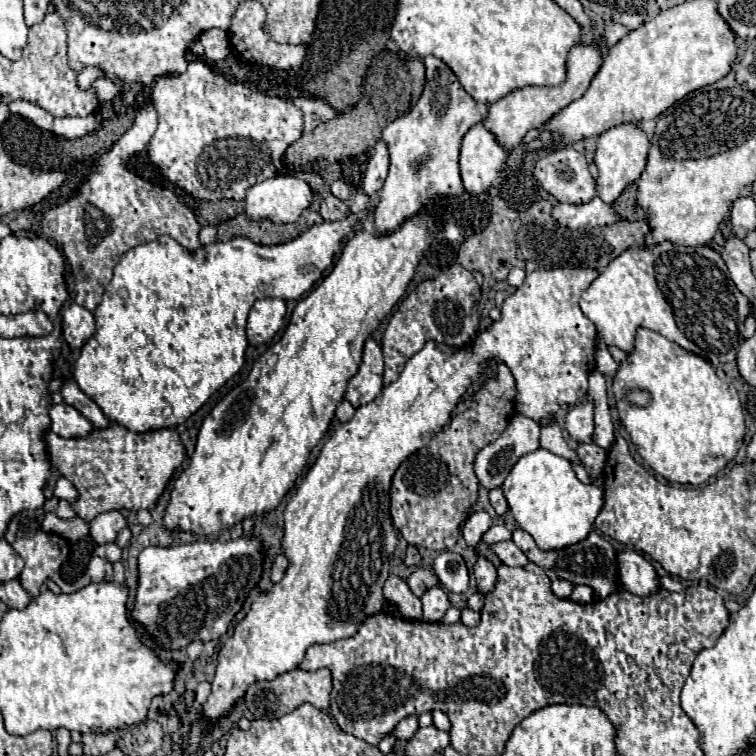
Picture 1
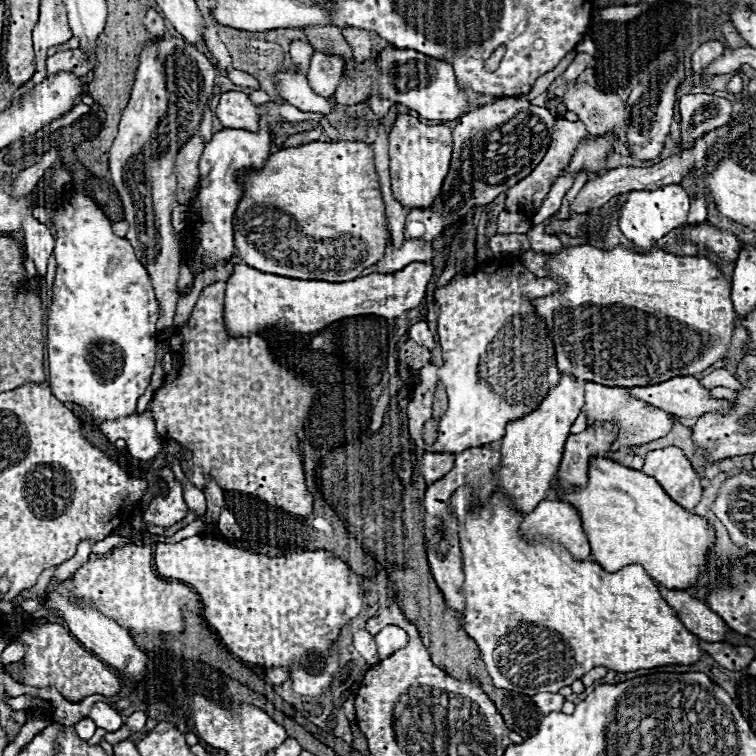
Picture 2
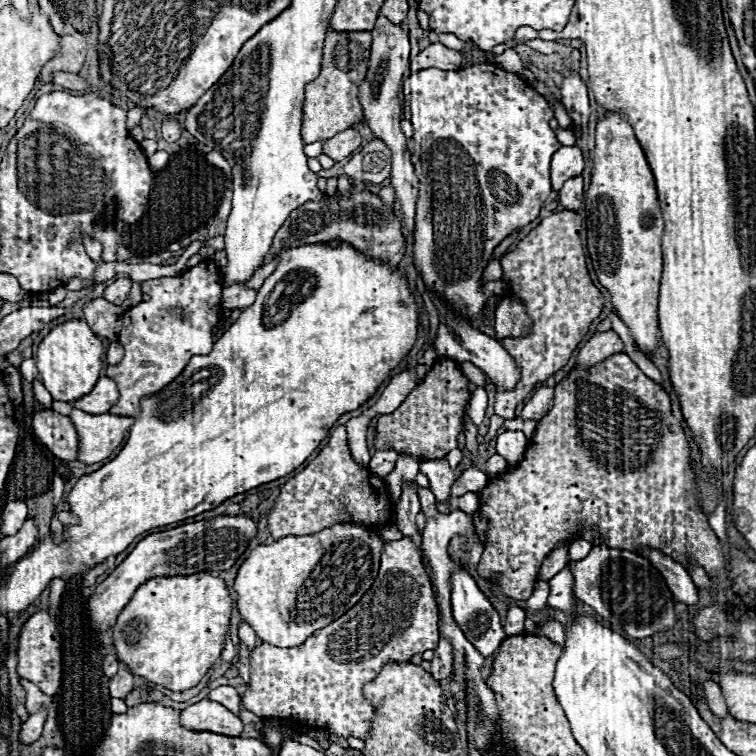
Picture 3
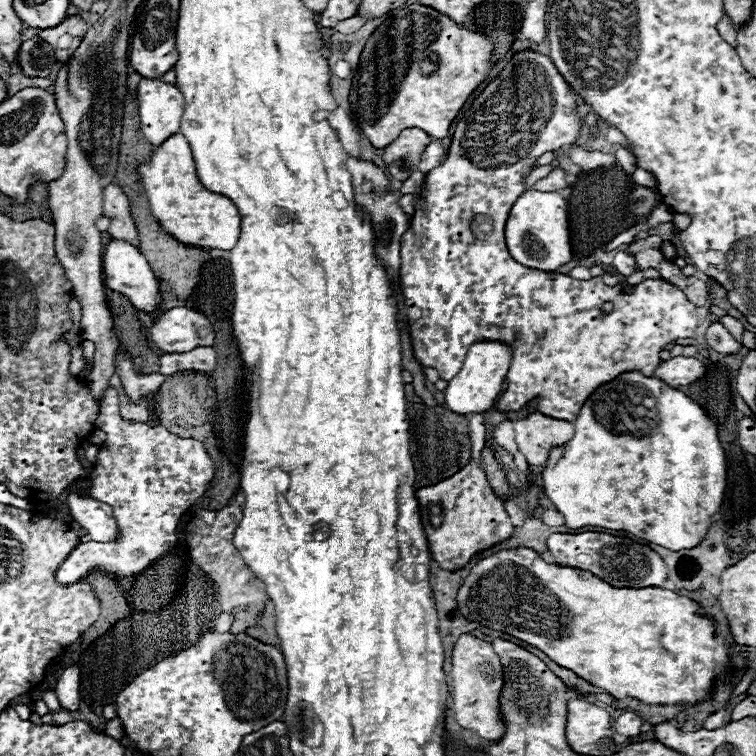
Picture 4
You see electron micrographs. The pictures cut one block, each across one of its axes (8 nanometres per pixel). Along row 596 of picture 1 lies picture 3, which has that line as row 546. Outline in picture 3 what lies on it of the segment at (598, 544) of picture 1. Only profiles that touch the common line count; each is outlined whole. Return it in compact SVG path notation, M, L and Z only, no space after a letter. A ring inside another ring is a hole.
M604 544L594 546L590 554L580 560L580 562L568 562L572 574L574 574L574 596L588 604L598 616L602 616L614 630L626 632L630 638L648 638L658 632L668 632L676 624L676 614L674 614L674 600L672 592L662 584L662 574L640 554L628 552L628 550L614 550L606 548Z

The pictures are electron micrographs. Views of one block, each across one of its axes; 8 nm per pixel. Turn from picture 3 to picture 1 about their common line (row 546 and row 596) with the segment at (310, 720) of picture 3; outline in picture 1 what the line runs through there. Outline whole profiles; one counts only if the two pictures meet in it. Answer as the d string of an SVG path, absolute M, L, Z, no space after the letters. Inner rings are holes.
M388 576L384 584L384 598L396 606L396 610L408 618L408 620L420 620L422 622L422 602L412 594L408 588L408 582L400 576Z

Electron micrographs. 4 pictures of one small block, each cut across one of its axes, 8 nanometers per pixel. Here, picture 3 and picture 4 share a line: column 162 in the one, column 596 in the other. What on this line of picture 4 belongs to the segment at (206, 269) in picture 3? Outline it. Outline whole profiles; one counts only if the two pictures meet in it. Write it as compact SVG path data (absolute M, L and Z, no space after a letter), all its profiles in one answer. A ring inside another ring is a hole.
M536 50L516 52L510 58L510 62L504 66L504 70L476 98L472 98L468 102L468 106L462 110L460 118L456 122L456 128L454 128L454 136L452 136L452 144L448 148L446 160L424 176L418 208L412 214L410 226L404 232L404 236L402 236L400 282L402 282L404 308L406 308L406 316L408 316L408 324L410 324L410 334L412 334L412 340L414 340L414 356L418 358L420 364L436 368L440 372L442 380L452 380L452 376L456 376L458 368L464 364L466 352L468 352L468 348L474 342L486 338L486 340L500 340L500 342L510 344L514 348L514 352L512 352L514 356L512 356L512 364L510 364L510 370L508 370L508 376L506 376L508 388L498 398L498 410L502 410L502 412L520 410L530 400L536 400L538 412L542 412L542 414L546 414L550 418L572 422L580 414L580 408L586 402L586 398L600 384L604 384L608 380L614 380L622 372L632 372L632 370L638 370L644 376L652 376L654 370L658 368L658 364L662 362L660 352L666 348L666 344L676 342L678 338L690 338L690 336L694 336L694 330L698 326L696 306L682 294L682 290L678 286L666 282L664 278L658 278L658 280L646 278L646 280L642 280L636 286L628 286L628 284L622 284L622 282L618 282L616 286L608 286L608 284L602 282L600 276L598 278L590 278L590 280L576 280L576 278L560 274L560 272L544 272L544 270L536 270L536 268L526 268L526 266L518 264L510 256L510 252L506 248L506 242L504 242L504 224L508 220L508 212L512 210L512 204L516 202L516 196L520 196L520 192L526 192L526 184L524 184L526 176L534 170L536 160L544 152L552 152L552 150L558 150L558 148L564 148L564 146L576 142L578 134L580 134L580 128L582 128L582 120L580 120L578 110L576 110L576 96L574 96L572 88L568 86L568 82L564 80L564 76L554 66L554 62L550 60L550 56L540 54ZM606 300L614 302L614 310L612 310L610 316L602 316L602 312L600 312L600 306Z

